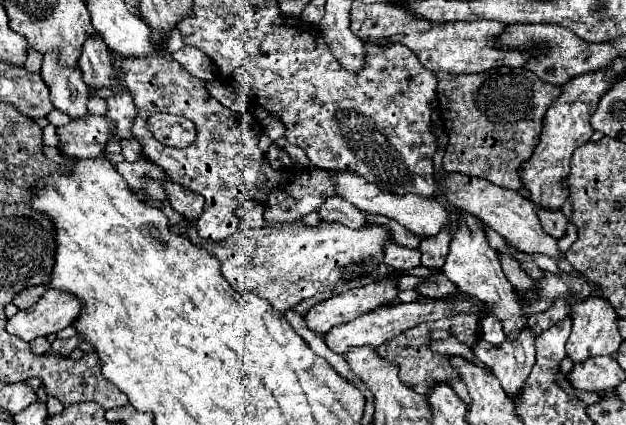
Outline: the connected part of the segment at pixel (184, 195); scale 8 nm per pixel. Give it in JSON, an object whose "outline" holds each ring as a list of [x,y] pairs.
{"outline":[[[167,183],[165,185],[169,203],[175,211],[179,211],[183,217],[193,217],[197,219],[203,211],[203,197],[197,193],[191,193],[189,189],[183,189],[179,183]]]}

